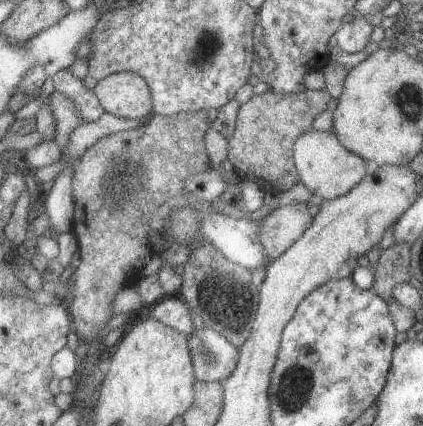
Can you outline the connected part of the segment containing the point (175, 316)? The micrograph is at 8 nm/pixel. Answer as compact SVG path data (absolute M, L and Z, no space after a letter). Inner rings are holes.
M165 296L153 306L150 317L189 338L189 334L193 334L194 330L190 314L185 302L181 302L179 298Z

